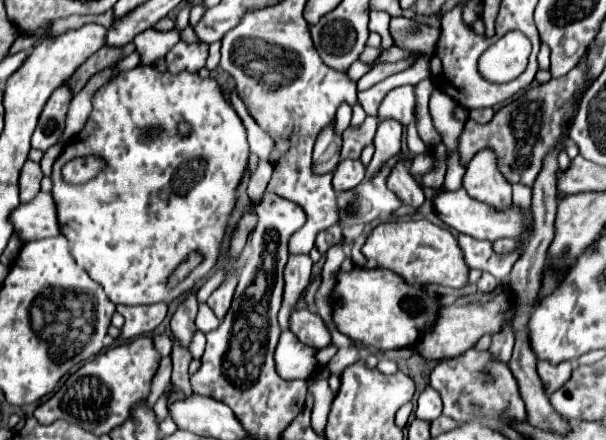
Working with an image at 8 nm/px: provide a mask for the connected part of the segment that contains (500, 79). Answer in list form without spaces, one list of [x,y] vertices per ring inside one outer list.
[[[513,30],[491,44],[477,62],[481,76],[495,84],[505,84],[515,80],[525,68],[531,54],[531,42],[525,34]]]

